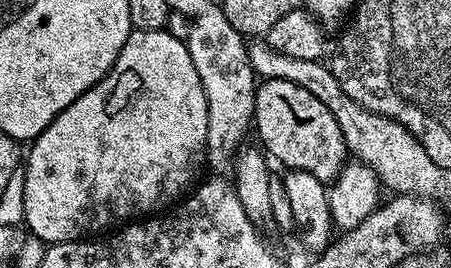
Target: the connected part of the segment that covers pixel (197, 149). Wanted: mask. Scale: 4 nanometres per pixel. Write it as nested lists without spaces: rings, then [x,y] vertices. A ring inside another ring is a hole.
[[[166,28],[161,30],[132,29],[117,60],[111,65],[109,73],[96,86],[86,90],[77,100],[73,100],[73,104],[69,104],[69,108],[59,113],[45,128],[45,132],[41,132],[30,143],[31,151],[28,154],[26,151],[25,154],[23,222],[25,226],[28,226],[27,230],[46,244],[77,242],[88,236],[98,235],[95,233],[105,229],[107,225],[118,227],[120,224],[127,224],[132,220],[139,220],[144,216],[151,216],[156,212],[163,212],[174,207],[200,181],[199,169],[207,162],[208,124],[205,88],[201,84],[201,76],[197,76],[197,68],[193,68],[193,56],[189,56],[186,41],[177,39]]]

